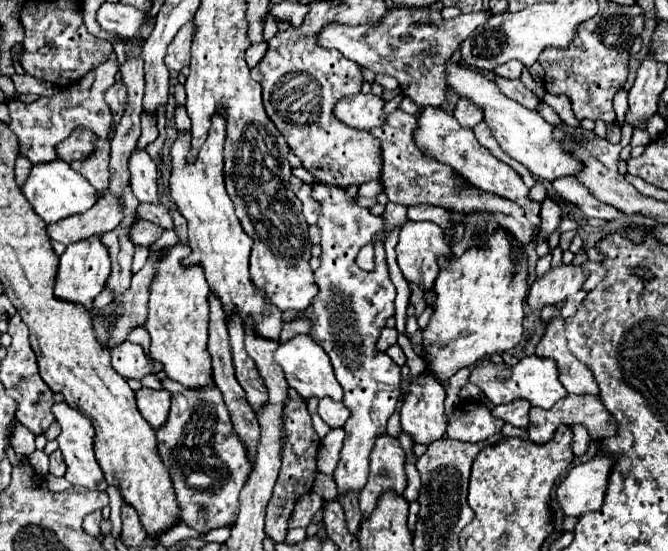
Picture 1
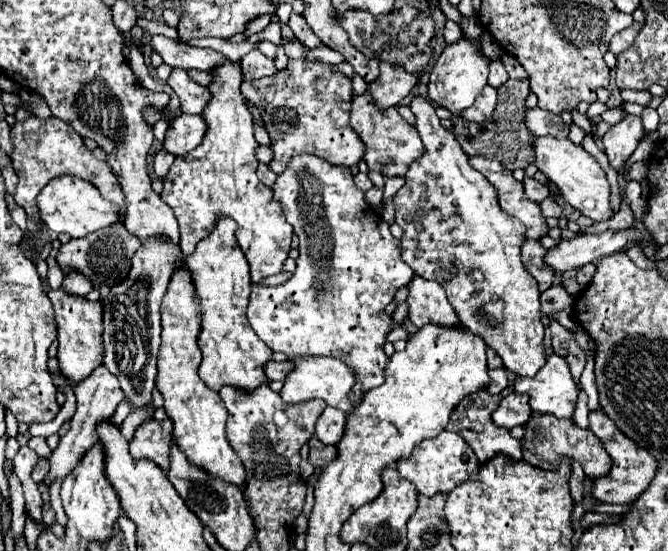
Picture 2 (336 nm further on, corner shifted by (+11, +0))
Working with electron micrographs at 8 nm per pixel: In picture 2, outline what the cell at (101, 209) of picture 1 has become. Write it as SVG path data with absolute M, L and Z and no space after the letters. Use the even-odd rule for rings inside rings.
M183 114L171 122L163 148L175 156L183 156L201 144L205 132L207 132L207 124L203 116Z

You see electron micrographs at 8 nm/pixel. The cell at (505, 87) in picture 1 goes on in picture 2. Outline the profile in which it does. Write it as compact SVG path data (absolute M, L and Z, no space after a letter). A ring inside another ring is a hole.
M541 108L527 110L527 128L531 130L533 136L567 138L567 134L569 134L569 126L561 120L561 116L553 114L549 110L541 110Z

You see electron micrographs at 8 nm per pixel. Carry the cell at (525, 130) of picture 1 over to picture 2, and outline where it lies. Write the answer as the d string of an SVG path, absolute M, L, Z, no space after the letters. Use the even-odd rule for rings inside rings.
M543 136L543 138L535 138L533 142L535 148L535 164L537 168L559 186L561 196L575 208L579 210L583 216L591 218L593 222L603 222L613 218L613 210L609 204L609 196L611 196L611 188L605 176L605 170L599 166L599 162L585 152L581 146L575 146L571 140L559 140L553 136Z

